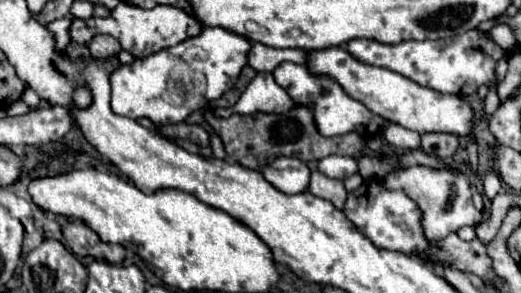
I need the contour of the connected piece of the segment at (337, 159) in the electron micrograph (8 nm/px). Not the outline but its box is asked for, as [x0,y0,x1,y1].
[317,155,357,179]

